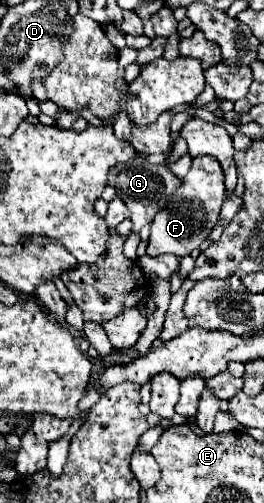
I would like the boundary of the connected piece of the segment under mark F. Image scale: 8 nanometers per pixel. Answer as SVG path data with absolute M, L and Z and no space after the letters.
M211 156L193 158L189 174L183 178L181 186L173 192L173 196L165 204L165 208L159 210L151 222L147 254L149 256L175 254L179 258L189 256L195 248L199 248L199 244L215 228L215 224L219 220L223 198L225 198L225 186L223 186L223 170L221 170L219 162Z

